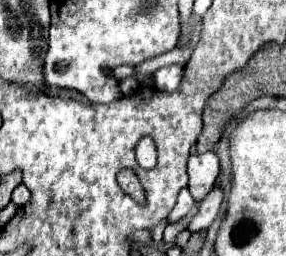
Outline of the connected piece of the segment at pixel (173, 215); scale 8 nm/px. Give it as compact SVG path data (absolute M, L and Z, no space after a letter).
M182 189L182 191L178 193L178 201L176 201L174 209L172 209L170 215L168 215L168 223L178 223L180 219L184 219L184 217L190 213L192 207L194 207L194 199L192 199L190 191L188 191L188 189Z

